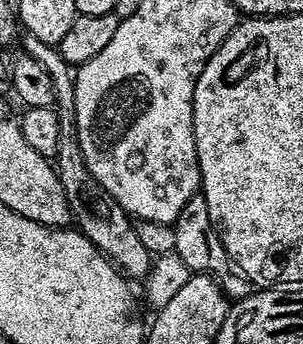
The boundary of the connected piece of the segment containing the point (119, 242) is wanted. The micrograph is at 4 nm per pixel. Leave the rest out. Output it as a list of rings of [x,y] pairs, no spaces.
[[[25,33],[24,52],[43,63],[47,75],[51,75],[53,84],[53,105],[59,119],[59,147],[55,158],[57,177],[63,185],[67,195],[70,214],[78,232],[86,238],[104,255],[109,257],[113,264],[130,280],[144,280],[153,262],[153,255],[139,240],[136,224],[128,213],[119,207],[113,196],[106,193],[100,183],[87,171],[86,161],[83,159],[82,148],[79,147],[77,120],[75,119],[75,91],[73,90],[74,70],[66,63],[60,48],[43,43],[43,39],[35,39],[35,35]]]

